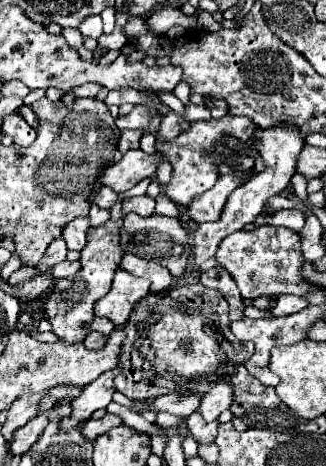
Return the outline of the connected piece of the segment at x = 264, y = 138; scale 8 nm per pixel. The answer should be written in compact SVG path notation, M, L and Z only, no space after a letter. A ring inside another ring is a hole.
M277 125L277 127L271 127L271 129L261 129L257 131L257 143L255 147L259 149L259 155L263 157L263 163L265 163L265 171L263 173L257 173L253 175L253 179L249 179L249 183L245 183L243 187L237 187L231 195L229 195L229 201L221 213L221 219L215 221L215 223L207 223L207 225L199 225L199 229L195 231L195 237L193 237L193 251L195 251L195 263L201 265L203 261L211 259L217 251L217 245L221 243L223 237L235 233L235 231L241 231L247 223L251 223L265 207L265 201L273 195L277 195L279 191L283 191L293 173L295 173L295 165L297 165L297 155L301 153L301 147L305 145L305 141L301 139L299 135L299 129L293 129L293 125Z

